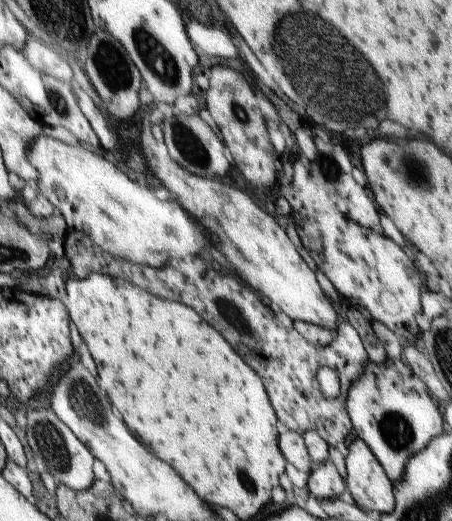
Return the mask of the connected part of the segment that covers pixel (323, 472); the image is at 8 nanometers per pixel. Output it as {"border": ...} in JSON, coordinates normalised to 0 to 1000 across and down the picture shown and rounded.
{"border":[[[730,881],[695,906],[681,906],[677,937],[699,958],[741,958],[765,940],[763,921]]]}

